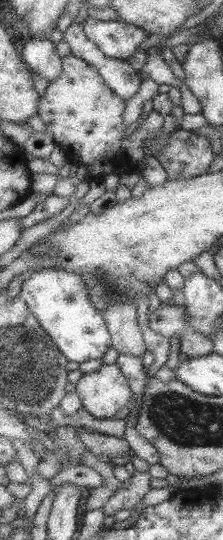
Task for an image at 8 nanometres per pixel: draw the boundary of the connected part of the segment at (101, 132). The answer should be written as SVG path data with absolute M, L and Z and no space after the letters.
M71 53L68 56L63 57L63 74L54 83L51 83L46 88L45 94L40 100L38 115L43 123L48 126L48 130L55 138L56 144L65 153L67 161L75 164L75 166L88 168L88 175L92 180L94 188L97 190L101 186L102 181L105 177L108 177L108 175L115 174L116 176L122 178L123 176L128 176L131 173L136 173L136 171L128 167L128 160L124 155L124 145L122 145L122 140L125 139L127 133L131 131L131 128L124 127L124 111L126 111L126 101L124 101L124 98L119 96L115 90L107 84L105 79L100 75L100 73L98 73L98 70L93 65L90 65L87 61L84 61L84 58L76 57Z

